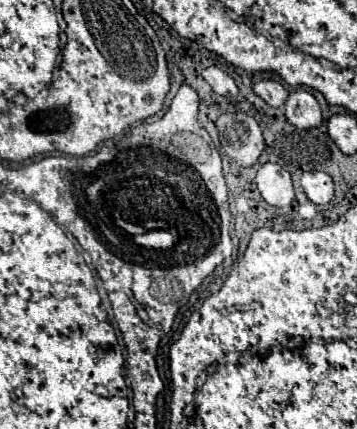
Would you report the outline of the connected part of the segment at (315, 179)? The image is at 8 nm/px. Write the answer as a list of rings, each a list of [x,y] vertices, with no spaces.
[[[305,172],[301,188],[313,204],[329,204],[333,198],[333,180],[325,172]]]

